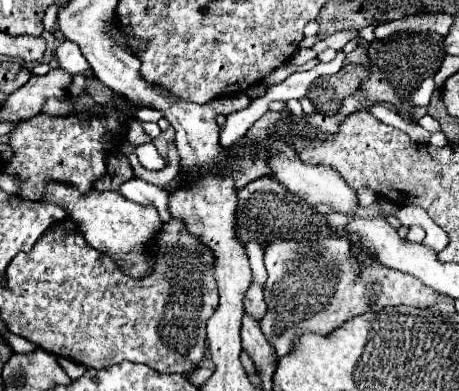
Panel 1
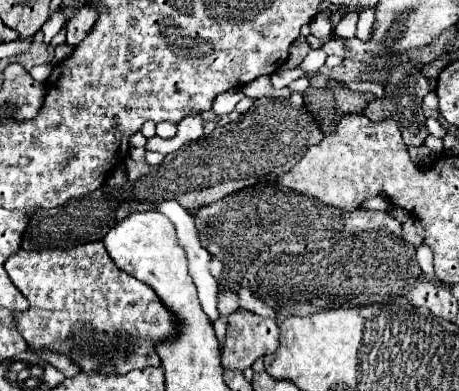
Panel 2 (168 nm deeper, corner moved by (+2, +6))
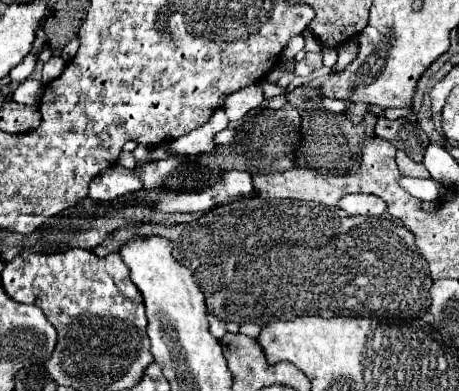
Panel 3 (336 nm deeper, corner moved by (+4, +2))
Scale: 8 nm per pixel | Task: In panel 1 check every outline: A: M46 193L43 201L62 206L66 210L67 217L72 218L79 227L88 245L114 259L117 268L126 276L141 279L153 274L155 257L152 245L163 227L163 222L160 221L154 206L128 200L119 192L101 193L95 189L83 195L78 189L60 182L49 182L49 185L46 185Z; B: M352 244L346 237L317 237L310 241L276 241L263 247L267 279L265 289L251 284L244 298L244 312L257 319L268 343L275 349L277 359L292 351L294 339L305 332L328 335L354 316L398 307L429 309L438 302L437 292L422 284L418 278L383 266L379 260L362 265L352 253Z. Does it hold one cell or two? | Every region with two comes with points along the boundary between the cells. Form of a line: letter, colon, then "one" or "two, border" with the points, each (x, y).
A: one
B: two, border (263, 289), (262, 294), (266, 310), (260, 322)

